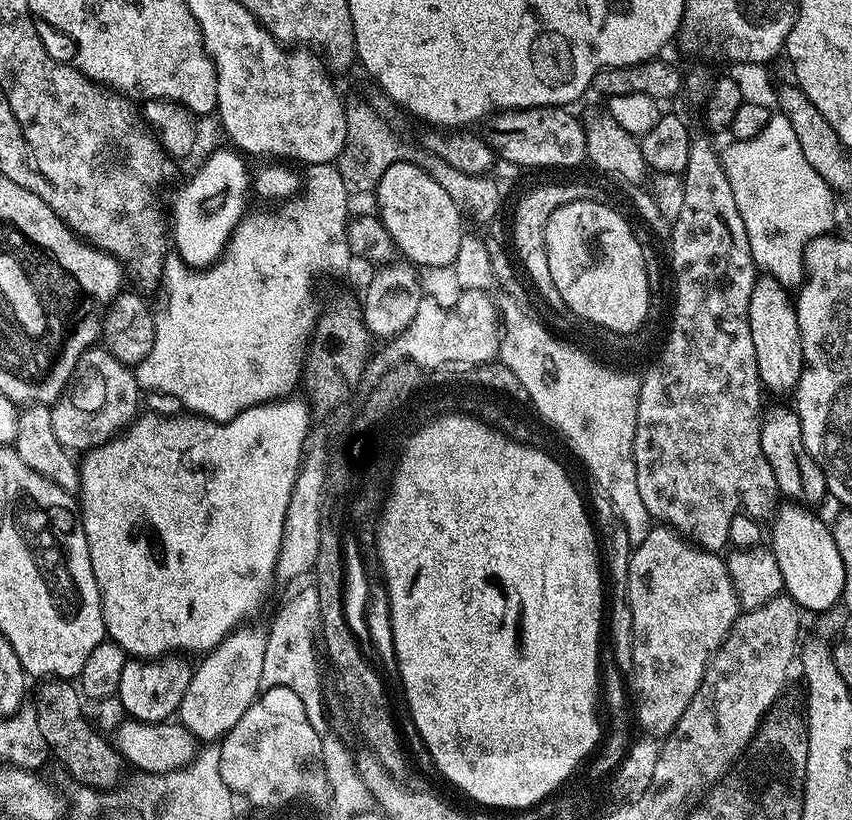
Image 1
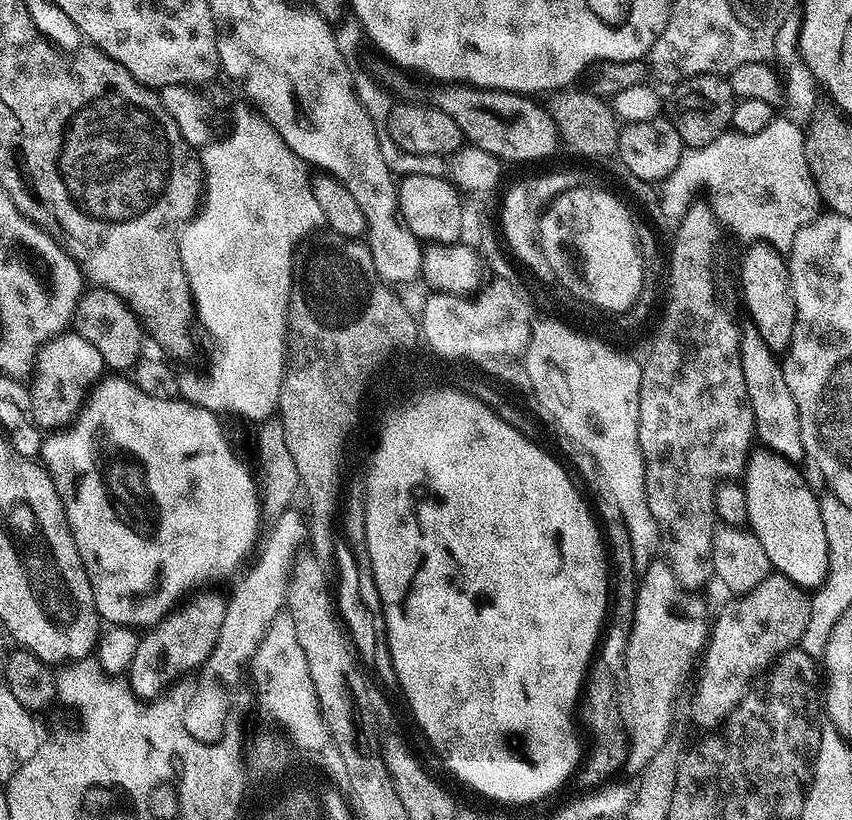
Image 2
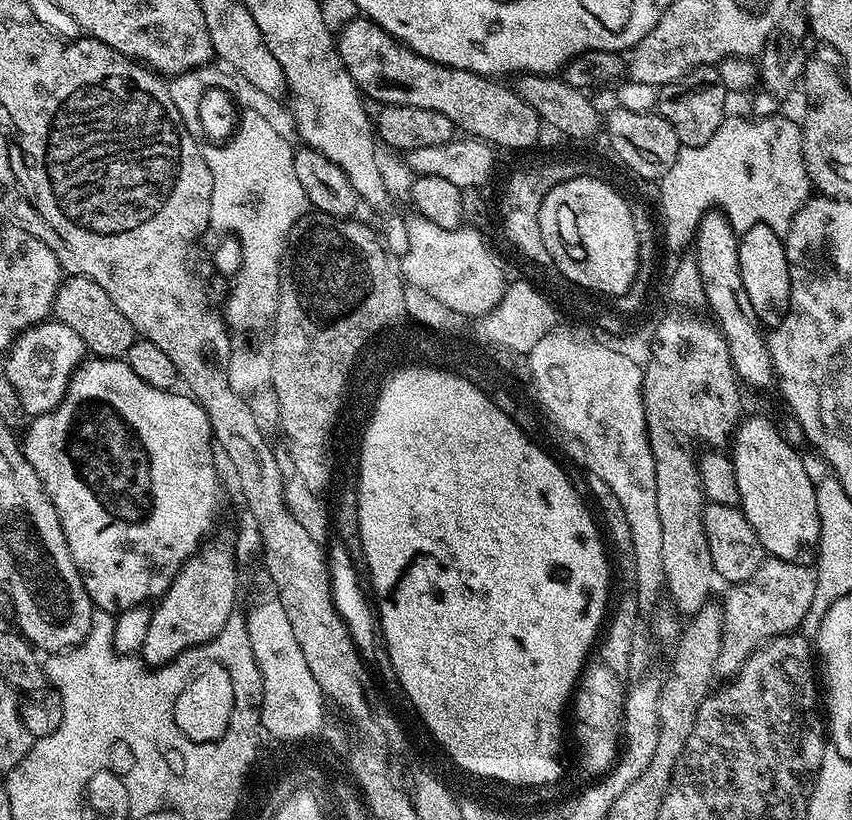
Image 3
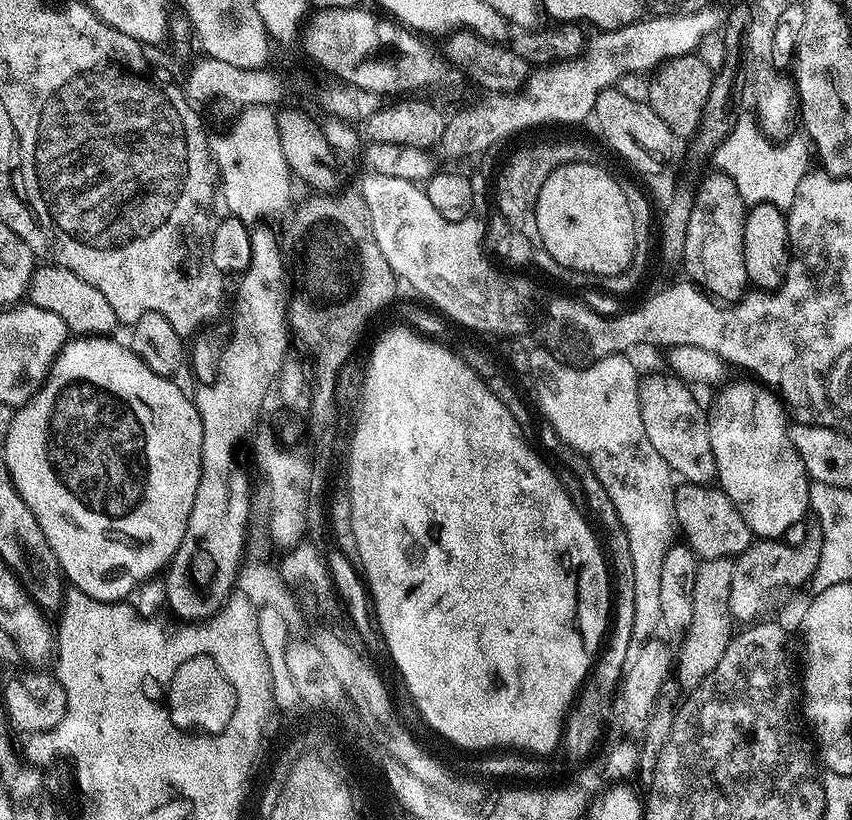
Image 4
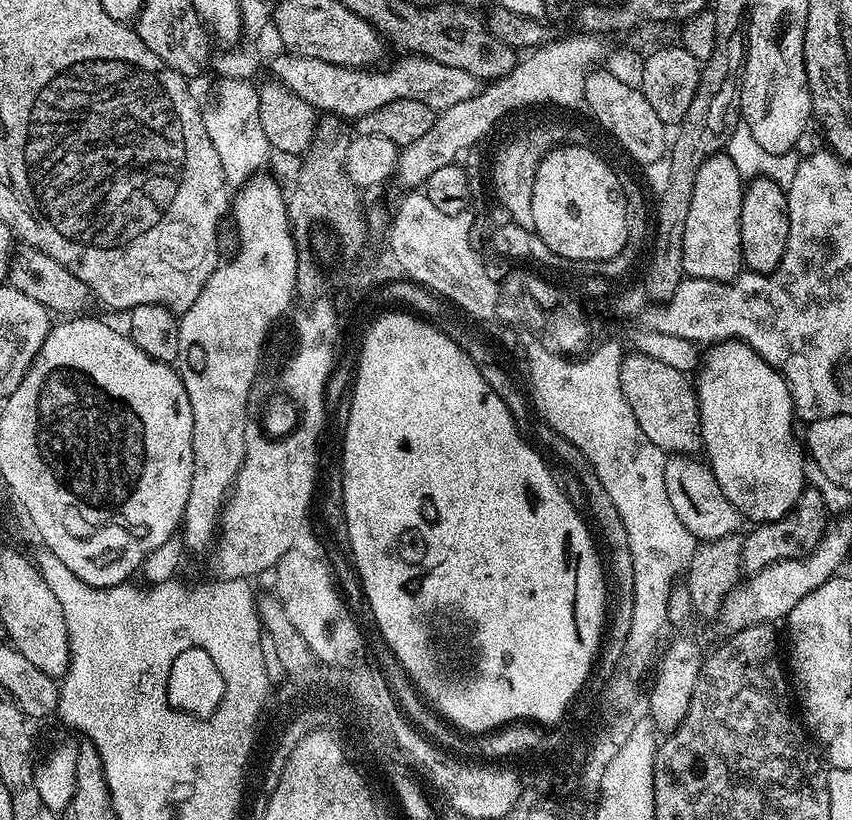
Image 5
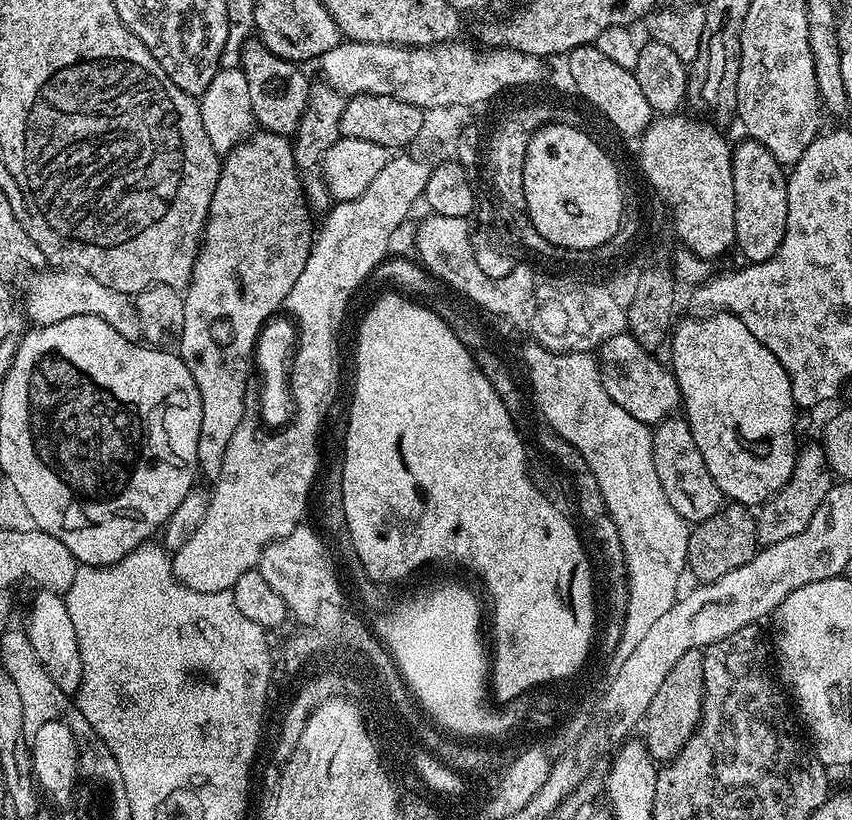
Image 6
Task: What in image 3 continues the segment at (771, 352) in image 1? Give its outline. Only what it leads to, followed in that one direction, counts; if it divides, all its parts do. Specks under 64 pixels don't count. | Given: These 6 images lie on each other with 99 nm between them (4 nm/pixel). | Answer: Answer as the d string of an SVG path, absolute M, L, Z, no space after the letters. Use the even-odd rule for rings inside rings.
M750 226L750 230L739 233L738 236L738 270L742 270L742 286L746 289L746 295L750 297L750 303L754 306L754 314L760 319L765 329L777 328L782 318L788 313L790 306L790 266L784 249L784 237L774 234L770 226Z

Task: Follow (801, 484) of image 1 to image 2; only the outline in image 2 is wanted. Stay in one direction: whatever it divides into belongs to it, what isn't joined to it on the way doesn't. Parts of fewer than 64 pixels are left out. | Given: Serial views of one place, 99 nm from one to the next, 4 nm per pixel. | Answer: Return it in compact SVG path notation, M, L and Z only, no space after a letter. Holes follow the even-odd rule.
M750 322L743 325L740 334L740 353L742 374L746 378L746 394L750 394L750 410L754 410L755 439L769 452L786 460L803 461L802 422L798 422L798 402L794 402L794 394L790 394L790 386L786 386L784 365L762 342L762 336Z

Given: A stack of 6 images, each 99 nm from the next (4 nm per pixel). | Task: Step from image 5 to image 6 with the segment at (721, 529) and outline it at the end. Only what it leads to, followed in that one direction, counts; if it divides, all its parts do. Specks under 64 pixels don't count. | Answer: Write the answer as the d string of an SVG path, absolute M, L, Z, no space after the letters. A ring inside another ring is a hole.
M673 415L655 425L652 453L658 482L662 482L662 490L666 490L666 502L670 502L670 506L674 506L674 510L678 510L689 525L695 526L714 518L714 514L725 507L726 498L720 493L718 482L710 478L710 470L706 470L706 462L702 462L702 450L698 450L698 442L694 442L694 434L690 434L690 426L683 415Z

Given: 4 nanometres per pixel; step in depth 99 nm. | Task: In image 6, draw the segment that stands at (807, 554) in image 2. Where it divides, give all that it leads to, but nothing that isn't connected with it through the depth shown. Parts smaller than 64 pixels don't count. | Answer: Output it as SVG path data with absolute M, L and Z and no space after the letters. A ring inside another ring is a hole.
M729 312L697 316L700 316L697 320L681 319L670 333L670 367L680 387L682 415L690 426L690 434L694 434L694 442L698 442L698 450L702 450L702 462L706 462L710 478L718 482L720 493L734 504L762 505L786 486L796 461L798 443L792 427L798 409L792 402L790 378L782 362L746 330L746 322Z

